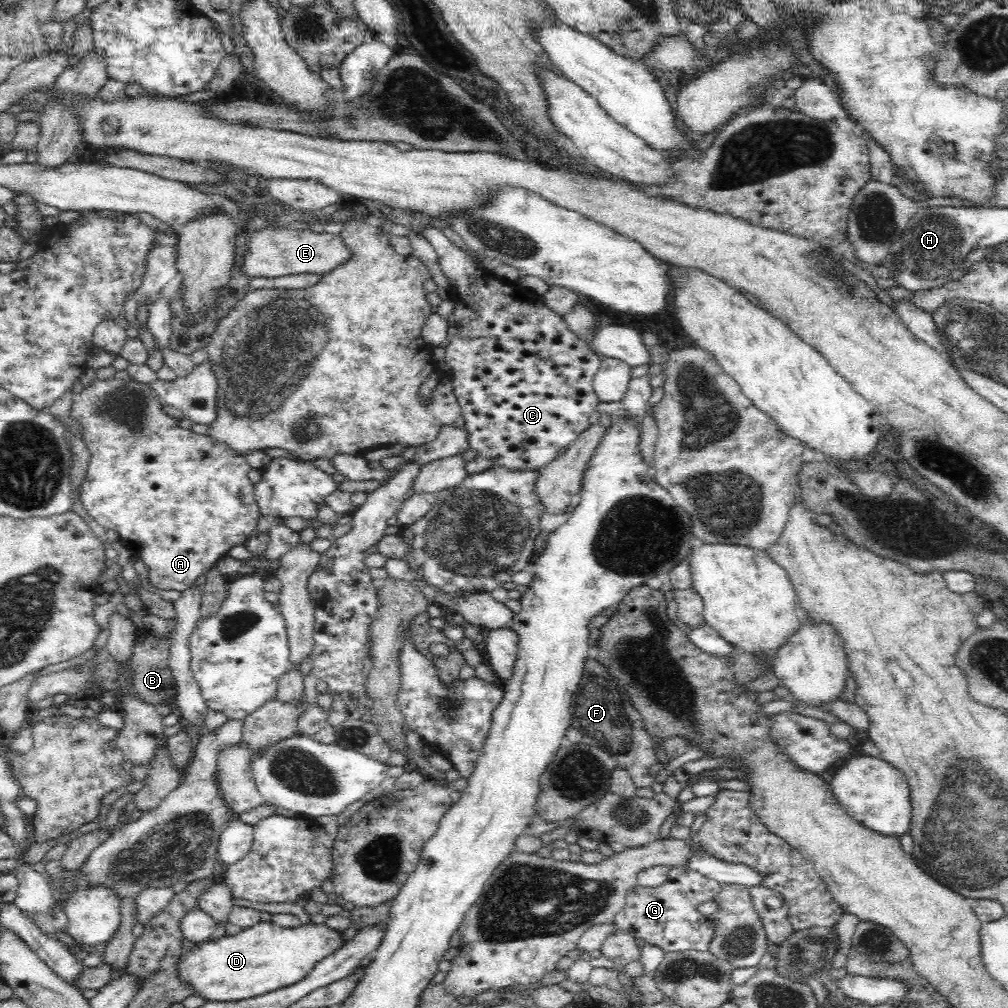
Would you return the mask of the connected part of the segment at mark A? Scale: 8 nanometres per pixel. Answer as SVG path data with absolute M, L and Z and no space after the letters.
M115 377L106 381L96 379L88 388L84 388L82 392L74 394L71 401L70 417L80 423L82 428L81 438L91 453L86 480L84 480L80 490L82 504L88 515L94 518L94 522L98 523L105 530L116 532L122 544L131 551L132 556L146 564L148 582L156 590L183 591L194 583L200 575L206 574L209 568L226 555L229 548L232 548L234 544L246 542L255 535L256 526L259 524L258 521L262 515L259 513L256 501L253 499L253 482L247 476L252 469L251 466L242 457L234 456L234 453L228 451L226 447L214 445L208 439L208 436L182 428L179 424L180 417L158 403L156 397L146 389L143 382L136 380L124 381Z

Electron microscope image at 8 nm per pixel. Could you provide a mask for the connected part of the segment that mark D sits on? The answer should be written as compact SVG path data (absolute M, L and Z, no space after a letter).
M261 921L251 928L232 929L218 940L183 948L175 962L175 971L177 978L204 1000L237 1002L292 986L302 980L318 960L340 950L344 944L343 934L328 929L325 924L287 928Z

